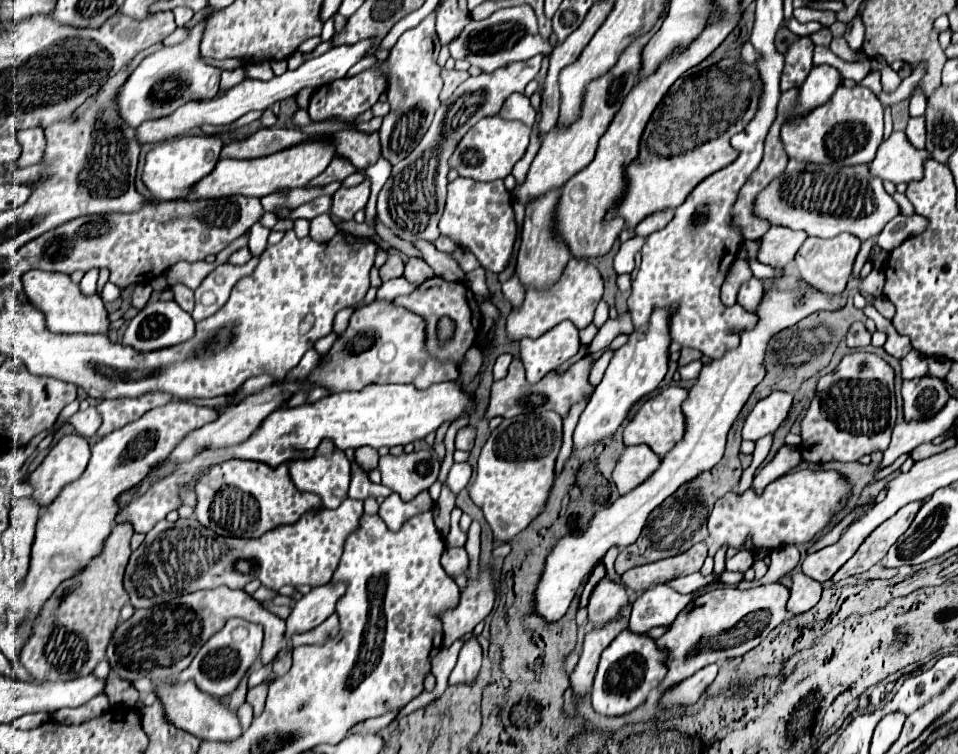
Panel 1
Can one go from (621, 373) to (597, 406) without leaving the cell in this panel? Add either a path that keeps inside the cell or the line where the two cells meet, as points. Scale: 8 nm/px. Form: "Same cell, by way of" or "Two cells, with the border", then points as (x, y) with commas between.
Same cell, by way of (610, 391)

